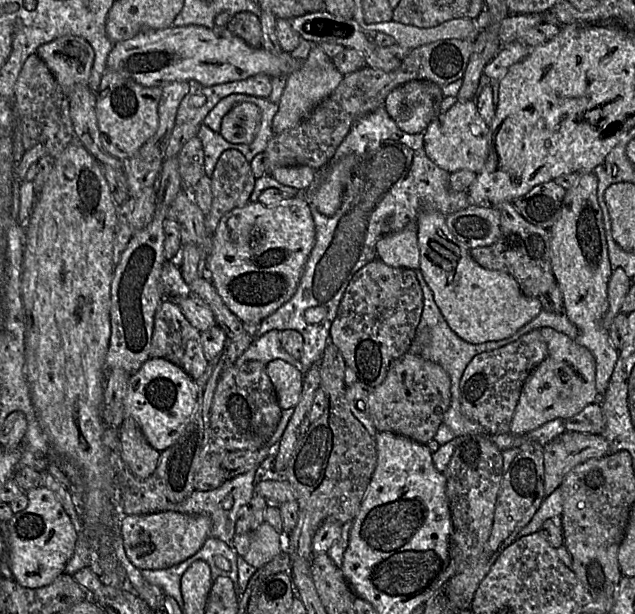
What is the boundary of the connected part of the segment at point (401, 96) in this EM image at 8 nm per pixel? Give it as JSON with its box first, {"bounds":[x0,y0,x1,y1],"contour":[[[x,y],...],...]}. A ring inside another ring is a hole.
{"bounds":[384,80,435,134],"contour":[[[413,80],[394,89],[386,98],[384,108],[397,126],[409,134],[423,133],[430,122],[435,118],[433,98],[429,94],[429,85],[432,82]]]}

